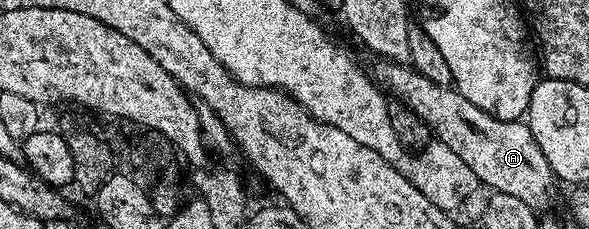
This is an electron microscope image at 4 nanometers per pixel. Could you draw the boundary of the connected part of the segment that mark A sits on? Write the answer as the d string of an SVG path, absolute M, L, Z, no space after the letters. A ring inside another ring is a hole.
M378 59L372 68L375 82L393 100L402 101L430 128L437 140L443 141L478 176L487 190L512 195L528 203L535 211L542 211L554 193L556 178L544 151L536 143L529 124L525 120L501 121L485 113L476 103L464 99L464 95L450 85L437 85L432 79L424 79L409 64Z

